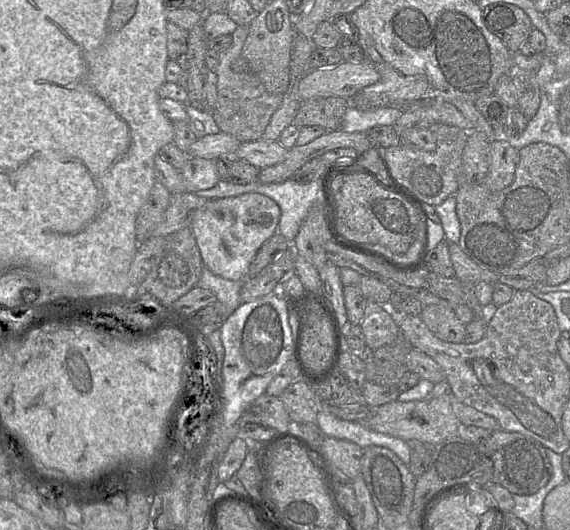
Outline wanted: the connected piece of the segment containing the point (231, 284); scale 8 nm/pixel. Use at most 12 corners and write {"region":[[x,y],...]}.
{"region":[[203,264],[196,287],[215,293],[229,317],[241,305],[243,280],[215,275]]}

